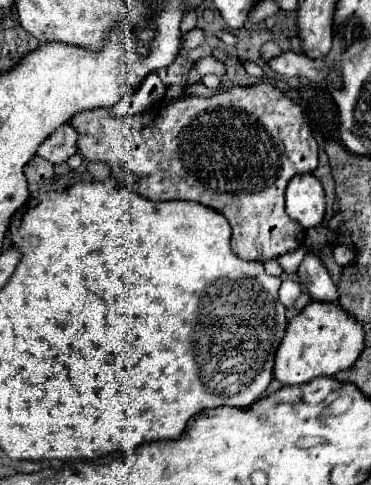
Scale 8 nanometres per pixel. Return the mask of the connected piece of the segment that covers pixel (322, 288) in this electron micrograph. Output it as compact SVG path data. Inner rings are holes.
M307 253L297 269L299 281L307 287L311 299L335 303L337 301L337 285L331 281L327 269L323 267L321 259L317 255Z

